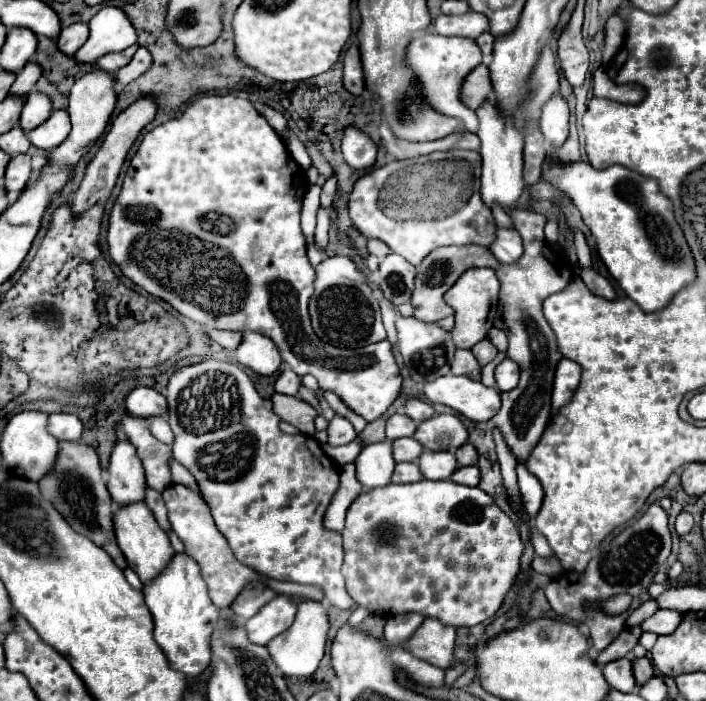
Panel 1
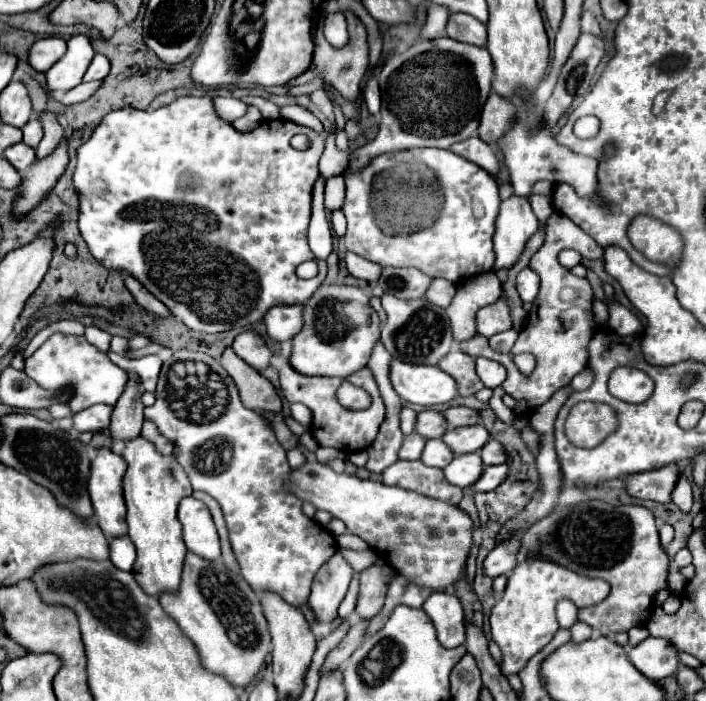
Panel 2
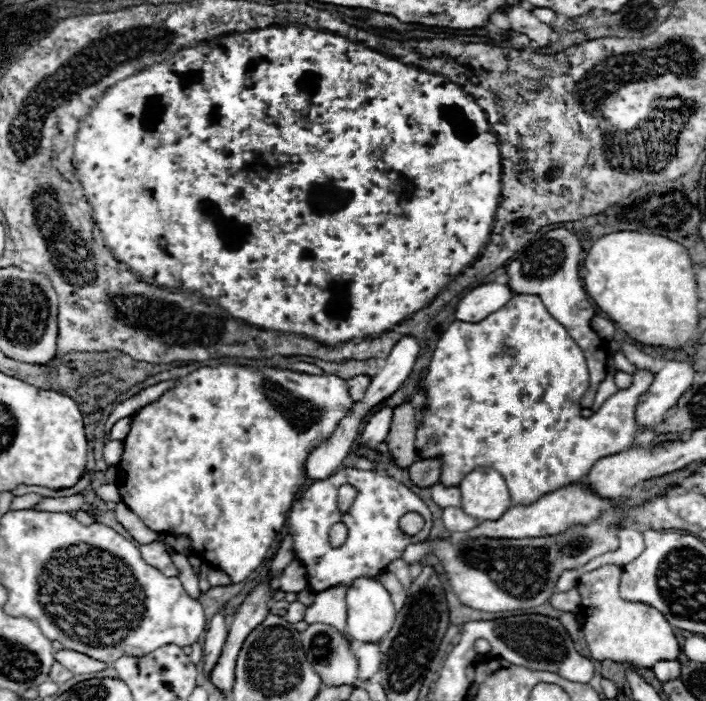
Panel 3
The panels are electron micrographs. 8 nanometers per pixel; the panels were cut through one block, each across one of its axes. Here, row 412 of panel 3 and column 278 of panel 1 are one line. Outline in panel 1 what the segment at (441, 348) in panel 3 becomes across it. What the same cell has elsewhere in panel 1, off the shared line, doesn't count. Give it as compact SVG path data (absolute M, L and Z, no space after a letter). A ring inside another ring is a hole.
M204 358L196 364L190 364L190 366L182 366L178 368L170 380L168 380L168 388L166 388L166 400L168 400L168 422L170 422L170 428L174 432L174 444L172 444L172 452L174 452L174 460L180 462L182 466L186 466L192 476L196 478L198 486L200 486L200 492L206 500L206 504L210 506L212 510L212 516L214 516L214 522L218 526L218 530L226 536L234 556L244 564L244 566L250 566L254 568L256 572L262 572L270 578L276 578L276 580L286 580L286 582L298 582L298 584L316 584L324 590L326 594L326 602L336 606L336 608L350 608L354 602L350 600L348 592L346 592L346 586L344 586L344 576L340 572L342 568L342 536L332 532L332 530L326 530L324 524L322 524L322 518L324 518L324 512L326 512L326 506L330 504L336 488L338 488L338 482L340 482L340 470L336 466L334 460L330 460L322 446L312 438L312 436L304 436L304 434L286 434L278 428L280 424L280 418L270 410L270 406L262 400L262 396L256 392L252 380L248 378L248 374L230 364L230 362L224 362L224 360L216 360L216 358ZM276 596L270 600L256 616L246 622L248 638L254 644L268 644L274 636L282 634L286 628L292 626L296 616L296 604L292 604L290 596Z

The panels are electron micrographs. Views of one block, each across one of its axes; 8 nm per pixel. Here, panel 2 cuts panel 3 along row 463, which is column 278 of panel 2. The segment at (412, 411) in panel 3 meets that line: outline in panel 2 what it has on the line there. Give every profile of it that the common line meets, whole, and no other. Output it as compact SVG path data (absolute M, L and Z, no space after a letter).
M228 348L222 354L220 364L236 382L236 386L240 390L240 398L246 408L264 410L264 412L282 412L282 400L276 394L274 386L260 372L256 372L252 366L248 366L244 360L240 360L232 352L232 348Z

